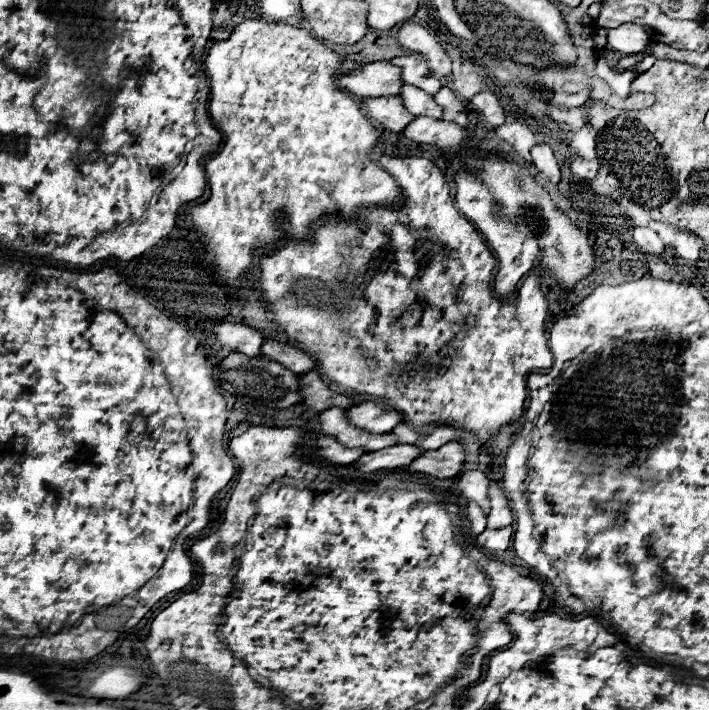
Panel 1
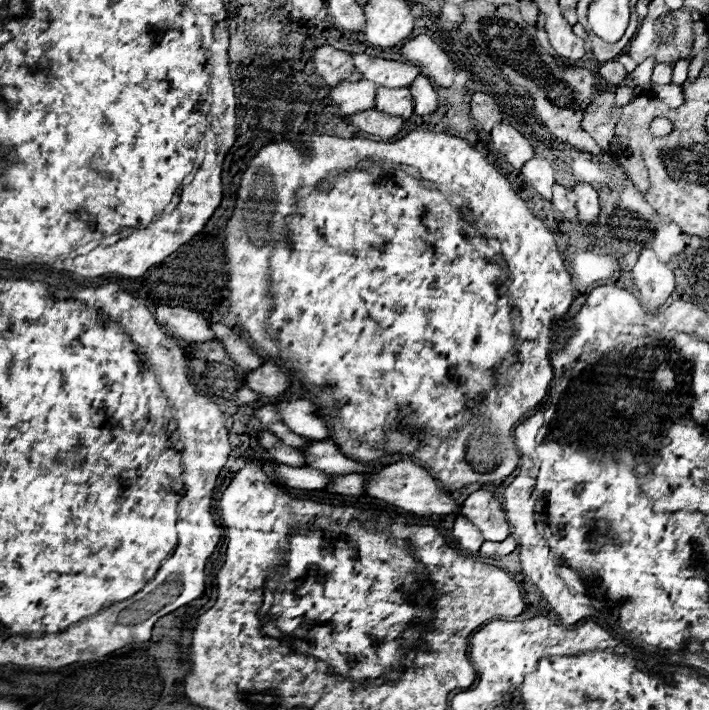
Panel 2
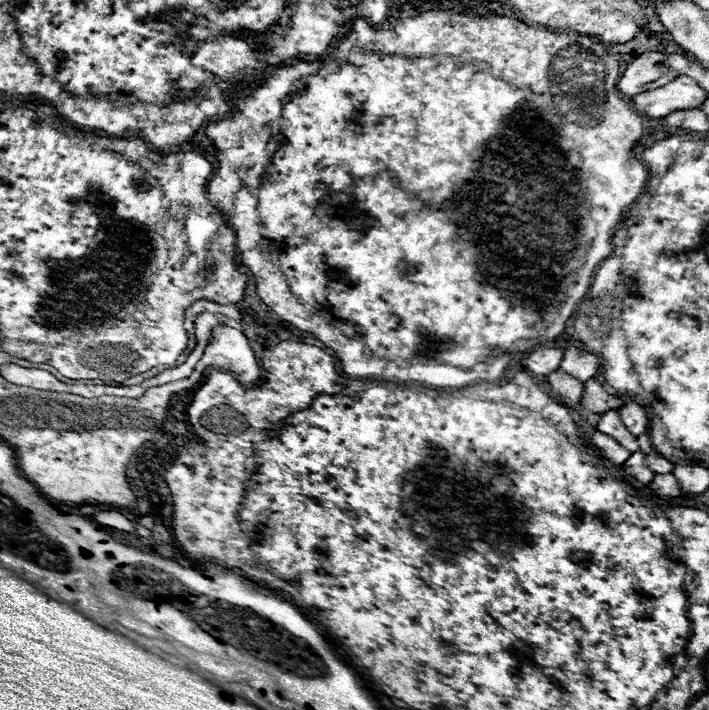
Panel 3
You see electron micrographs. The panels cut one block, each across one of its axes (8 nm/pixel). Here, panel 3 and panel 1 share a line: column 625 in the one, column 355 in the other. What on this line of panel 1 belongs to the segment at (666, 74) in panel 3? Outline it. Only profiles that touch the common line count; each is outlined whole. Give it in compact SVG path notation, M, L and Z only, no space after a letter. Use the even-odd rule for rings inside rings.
M372 62L360 70L342 74L338 86L360 96L360 98L378 98L378 96L398 96L402 92L402 72L388 62Z

